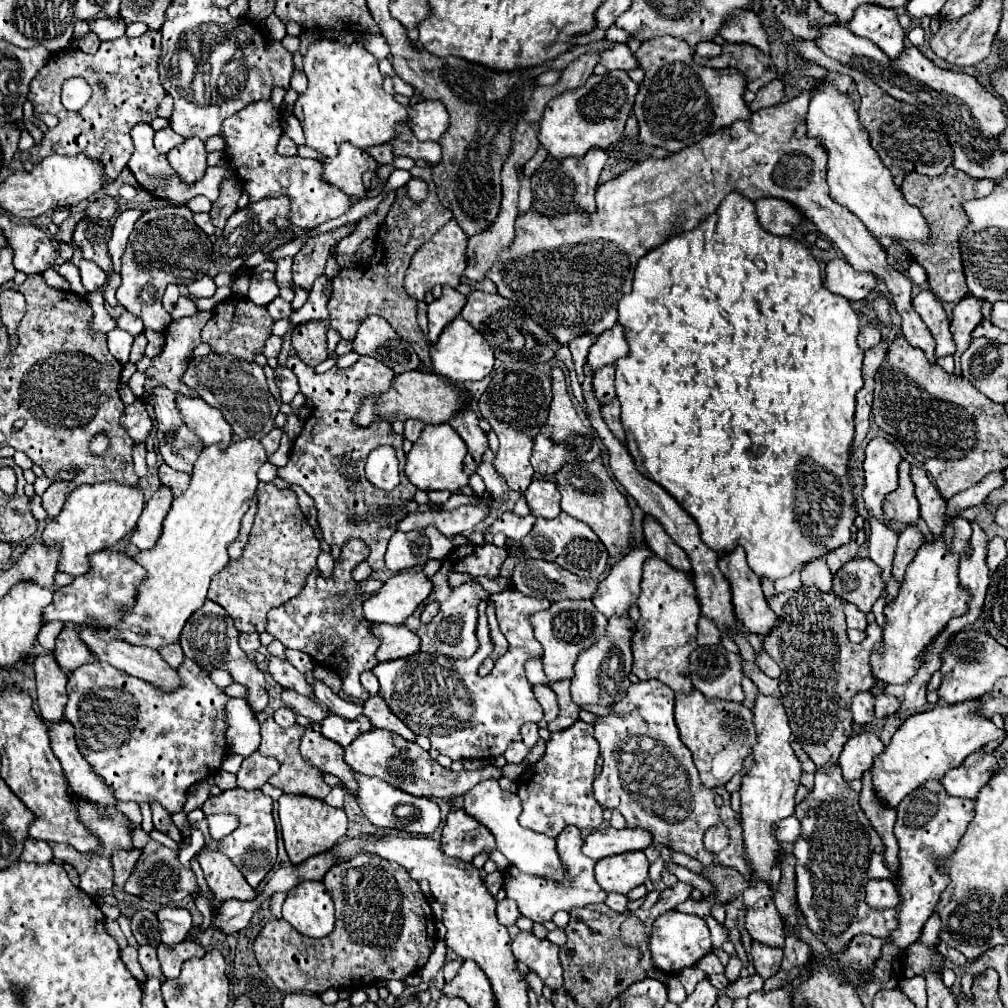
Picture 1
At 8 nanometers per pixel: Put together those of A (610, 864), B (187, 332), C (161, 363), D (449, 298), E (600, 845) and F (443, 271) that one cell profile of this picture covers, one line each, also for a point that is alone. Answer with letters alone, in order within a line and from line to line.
A
B C
D
E
F

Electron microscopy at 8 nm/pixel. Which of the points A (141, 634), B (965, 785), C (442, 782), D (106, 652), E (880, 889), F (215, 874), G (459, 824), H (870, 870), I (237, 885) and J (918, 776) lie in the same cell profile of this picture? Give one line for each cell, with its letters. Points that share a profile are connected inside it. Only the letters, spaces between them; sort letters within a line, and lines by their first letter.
A
B
C
D
E
F I
G
H
J

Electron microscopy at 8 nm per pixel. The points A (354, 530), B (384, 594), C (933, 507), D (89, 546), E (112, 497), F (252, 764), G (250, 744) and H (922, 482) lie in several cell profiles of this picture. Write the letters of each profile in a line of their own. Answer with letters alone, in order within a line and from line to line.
A
B
C H
D E
F
G

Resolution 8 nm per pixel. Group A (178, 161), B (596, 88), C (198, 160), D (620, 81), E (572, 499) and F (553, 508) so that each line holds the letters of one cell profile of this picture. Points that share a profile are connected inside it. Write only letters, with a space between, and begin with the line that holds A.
A C
B D
E
F

